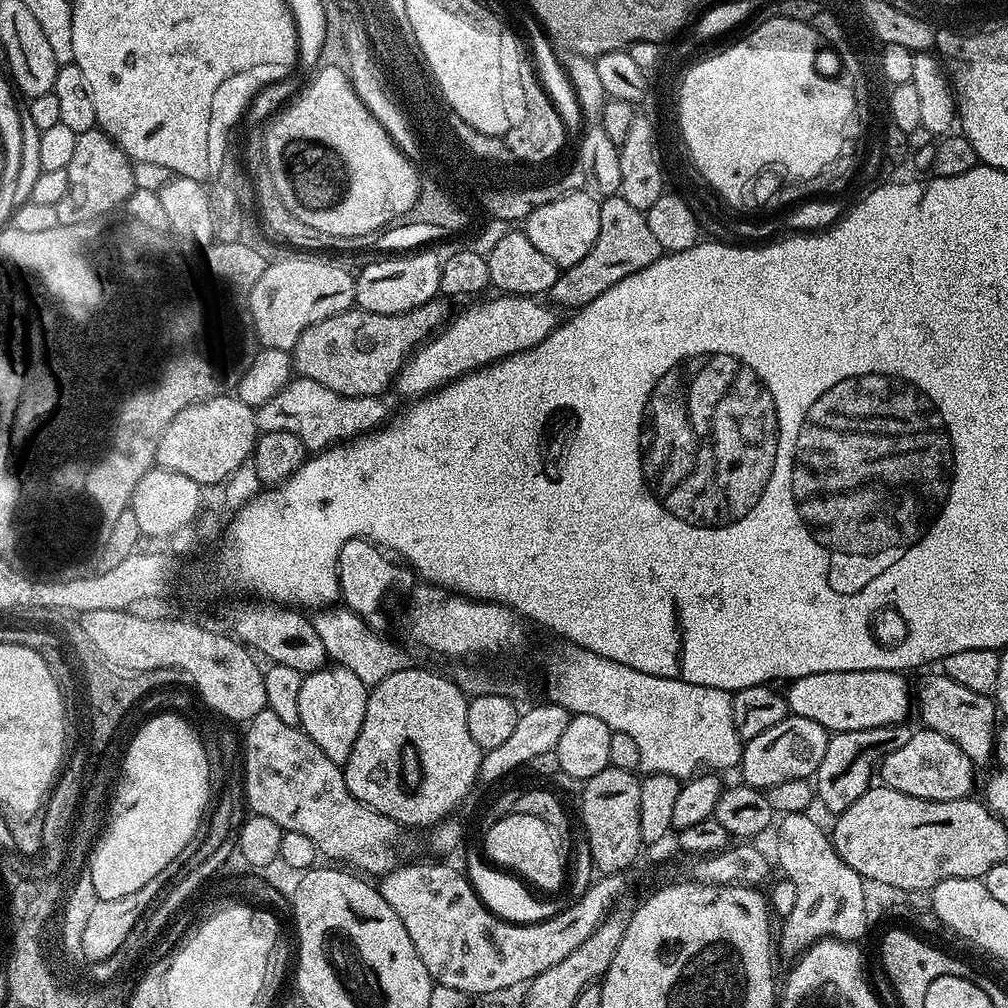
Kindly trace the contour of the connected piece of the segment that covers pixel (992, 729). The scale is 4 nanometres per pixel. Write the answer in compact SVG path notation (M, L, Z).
M937 674L926 677L917 688L915 685L914 712L915 715L916 712L920 715L919 723L923 727L950 738L950 742L954 742L954 746L958 746L958 750L962 750L962 754L966 754L966 758L970 758L973 764L983 766L987 760L993 759L998 731L998 709L992 696L974 694L974 690L966 690L966 686L954 682L954 678Z

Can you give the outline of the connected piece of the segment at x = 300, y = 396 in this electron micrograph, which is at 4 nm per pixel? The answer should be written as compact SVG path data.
M301 376L289 380L274 398L262 402L254 411L256 414L256 431L285 432L294 434L304 444L309 453L323 452L334 444L353 440L365 432L374 432L389 419L388 408L380 396L343 396L334 390L326 390L322 382L314 382Z

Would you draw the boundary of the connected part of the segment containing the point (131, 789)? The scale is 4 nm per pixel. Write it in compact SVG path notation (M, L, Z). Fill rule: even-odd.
M169 710L149 715L146 719L148 721L133 734L124 752L120 785L116 793L111 793L106 823L90 848L92 861L88 864L86 876L90 887L96 892L97 900L113 900L134 894L142 890L146 882L163 877L163 872L187 850L188 843L192 839L195 841L201 831L202 821L210 808L208 791L214 787L214 781L211 766L207 764L206 744L200 741L199 734L183 718L183 715Z

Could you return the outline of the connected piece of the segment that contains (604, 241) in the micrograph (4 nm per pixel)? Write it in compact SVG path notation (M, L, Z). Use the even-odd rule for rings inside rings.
M619 194L603 197L600 200L598 214L598 238L594 238L594 246L586 250L586 258L582 258L582 262L574 262L574 266L561 271L558 282L554 282L550 293L550 300L553 300L551 303L557 309L584 308L591 300L598 298L598 294L622 282L622 278L643 268L652 267L661 259L660 256L662 256L662 250L658 246L658 238L650 234L647 215L634 210L634 206L630 206L630 202L626 202L626 198L622 198Z

